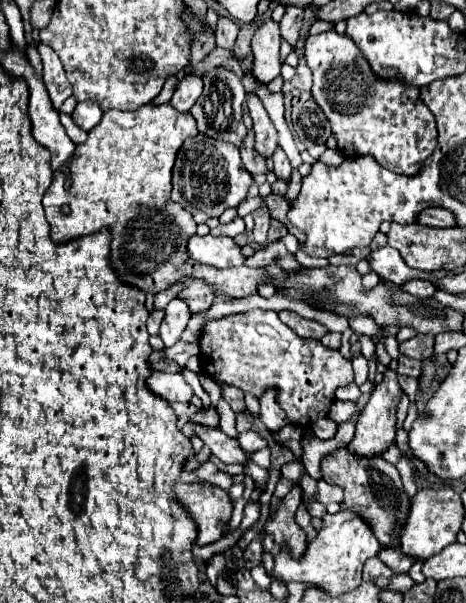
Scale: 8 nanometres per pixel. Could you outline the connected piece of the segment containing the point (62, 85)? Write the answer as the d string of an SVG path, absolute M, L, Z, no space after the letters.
M37 44L37 50L39 50L41 60L43 60L43 80L45 80L49 98L51 98L53 106L59 110L59 106L71 96L71 86L65 78L63 64L49 46Z

